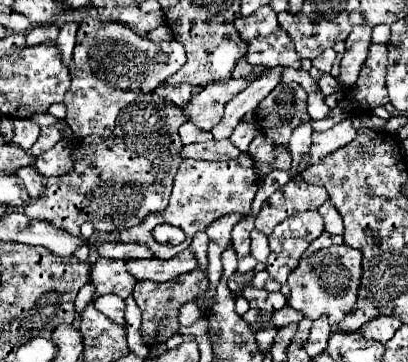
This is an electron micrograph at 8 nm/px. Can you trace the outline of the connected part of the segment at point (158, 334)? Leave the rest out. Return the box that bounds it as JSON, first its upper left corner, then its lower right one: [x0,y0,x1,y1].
[133,267,211,345]

